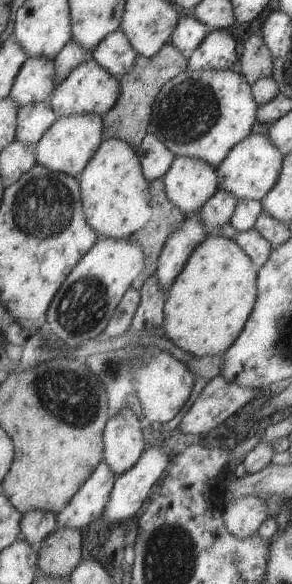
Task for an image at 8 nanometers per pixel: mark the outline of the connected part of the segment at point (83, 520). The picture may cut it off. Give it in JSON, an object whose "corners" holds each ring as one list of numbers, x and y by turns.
{"corners":[[101,462,96,469,70,497,64,509,55,515,57,527,64,529,86,529,87,525,102,516,114,485,115,475,106,463]]}

